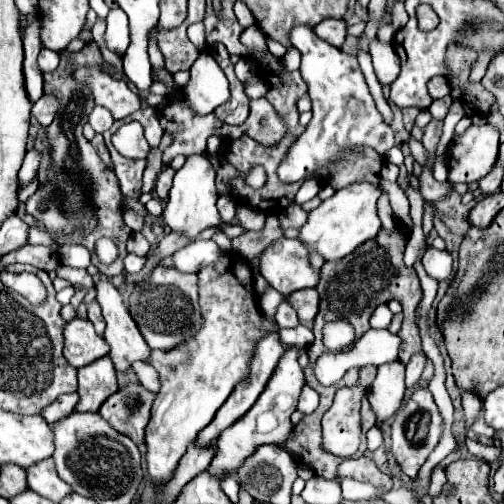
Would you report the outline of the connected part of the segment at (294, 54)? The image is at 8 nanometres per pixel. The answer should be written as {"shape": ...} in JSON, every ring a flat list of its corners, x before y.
{"shape":[[289,48,287,54,285,54,285,68,287,68,289,72,299,70,299,60,301,60,301,54,299,54,295,48]]}

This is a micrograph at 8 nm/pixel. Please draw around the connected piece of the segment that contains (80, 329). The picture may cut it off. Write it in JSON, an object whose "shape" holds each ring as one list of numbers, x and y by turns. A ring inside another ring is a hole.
{"shape":[[73,318,71,322,67,322,63,338,65,338,65,348,63,348,65,360,75,368,87,366,109,352,109,346,103,342,101,336,95,334,93,324,89,320]]}

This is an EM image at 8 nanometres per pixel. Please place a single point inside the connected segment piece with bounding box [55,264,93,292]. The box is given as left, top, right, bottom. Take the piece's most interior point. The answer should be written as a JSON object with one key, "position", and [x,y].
{"position":[78,277]}

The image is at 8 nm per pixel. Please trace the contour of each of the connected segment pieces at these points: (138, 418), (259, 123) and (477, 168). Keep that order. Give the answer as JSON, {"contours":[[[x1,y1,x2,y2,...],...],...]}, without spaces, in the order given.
{"contours":[[[129,380,125,386,121,386,115,394,111,394,103,406,99,408,99,414,121,434,129,436,137,446,143,444,145,426,151,418,151,406,155,402,153,392,143,388,139,380]],[[265,97,250,100,249,107,249,118,245,120,245,124,243,126,231,126,231,138,239,138,241,134,247,132,247,136,255,138,263,146,275,146,277,140,281,140,283,134,285,134,285,120,275,112,275,109]],[[469,126,461,136,455,136,453,142,447,146,443,160,445,166,449,170,449,182,453,184,471,184,481,180,495,164,497,160,497,152,499,152,499,132,491,126]]]}

